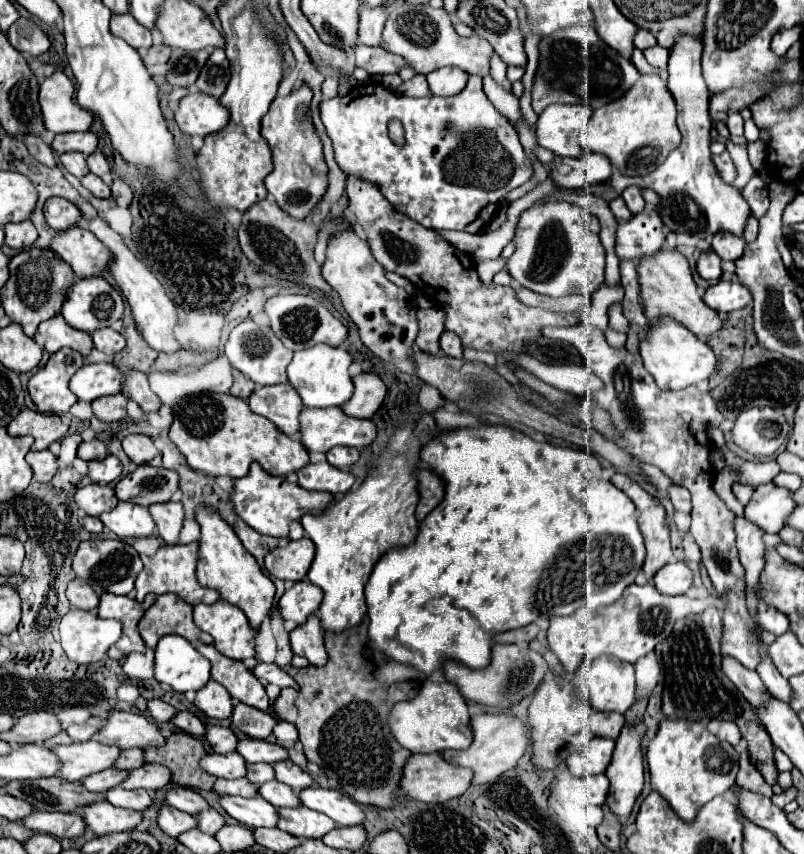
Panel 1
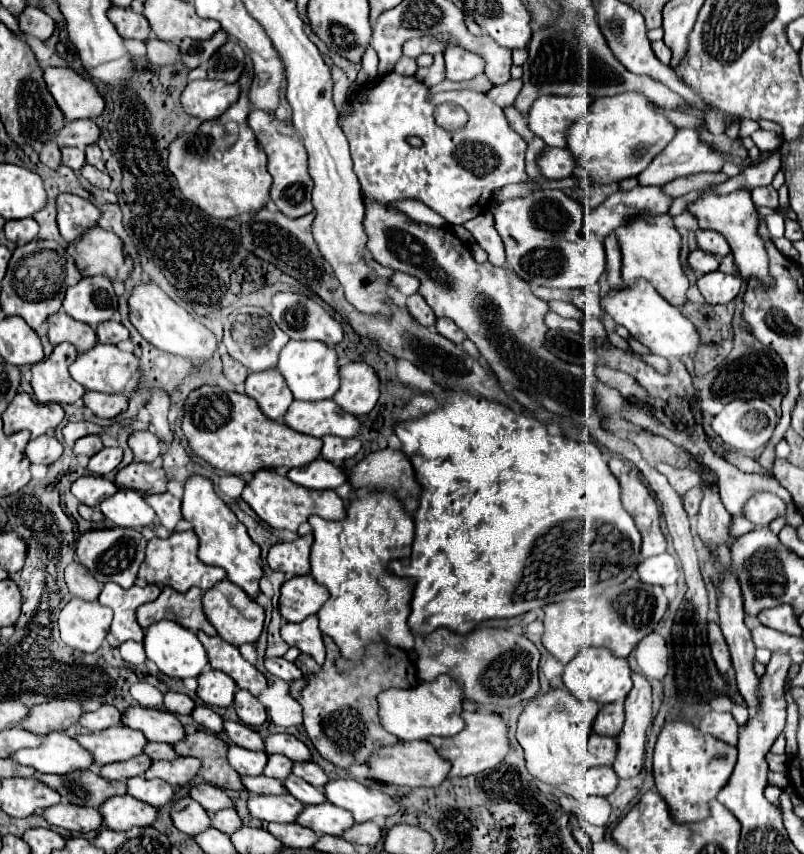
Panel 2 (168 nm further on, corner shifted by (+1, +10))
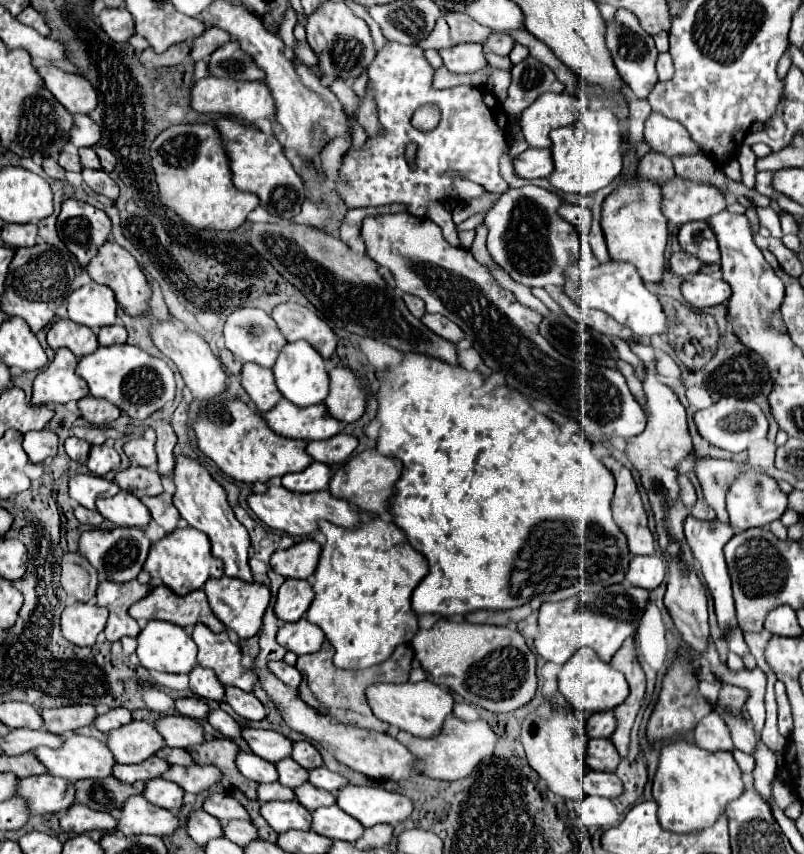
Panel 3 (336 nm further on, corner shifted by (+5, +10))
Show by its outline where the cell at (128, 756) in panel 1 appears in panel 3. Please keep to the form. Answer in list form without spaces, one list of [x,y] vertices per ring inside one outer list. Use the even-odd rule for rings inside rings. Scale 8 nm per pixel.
[[[163,748],[157,752],[159,758],[167,760],[169,764],[177,764],[177,766],[191,766],[193,764],[193,758],[187,754],[187,750],[181,750],[181,748]]]

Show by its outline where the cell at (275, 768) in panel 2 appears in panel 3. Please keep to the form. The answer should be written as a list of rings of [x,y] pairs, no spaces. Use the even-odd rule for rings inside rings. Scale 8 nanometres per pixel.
[[[293,758],[277,762],[277,772],[279,772],[279,782],[289,788],[297,788],[309,780],[309,772],[301,768]]]

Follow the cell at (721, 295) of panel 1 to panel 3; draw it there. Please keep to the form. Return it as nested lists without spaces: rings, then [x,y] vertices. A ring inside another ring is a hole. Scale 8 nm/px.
[[[693,274],[683,280],[681,294],[695,308],[709,308],[725,302],[731,296],[731,288],[719,276]]]

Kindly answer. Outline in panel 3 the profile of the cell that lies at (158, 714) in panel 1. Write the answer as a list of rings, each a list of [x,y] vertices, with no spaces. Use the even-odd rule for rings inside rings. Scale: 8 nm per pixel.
[[[181,698],[175,702],[175,710],[183,716],[189,716],[189,718],[195,718],[195,720],[201,720],[201,718],[207,718],[209,714],[209,706],[205,700],[201,698]]]

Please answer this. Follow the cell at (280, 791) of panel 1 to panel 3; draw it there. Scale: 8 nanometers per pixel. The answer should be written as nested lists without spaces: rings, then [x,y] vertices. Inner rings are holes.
[[[307,782],[305,786],[295,788],[295,794],[297,794],[297,800],[299,800],[309,812],[313,812],[313,810],[317,810],[317,808],[321,808],[321,806],[333,806],[333,804],[337,802],[335,794],[325,792],[325,790],[321,790],[321,788],[315,788],[315,786],[309,784],[309,782]]]

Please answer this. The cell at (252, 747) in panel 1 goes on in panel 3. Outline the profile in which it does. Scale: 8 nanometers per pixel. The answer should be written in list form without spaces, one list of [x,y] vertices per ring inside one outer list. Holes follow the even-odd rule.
[[[295,742],[293,744],[293,760],[299,762],[305,770],[313,770],[323,766],[323,758],[319,750],[309,742]]]

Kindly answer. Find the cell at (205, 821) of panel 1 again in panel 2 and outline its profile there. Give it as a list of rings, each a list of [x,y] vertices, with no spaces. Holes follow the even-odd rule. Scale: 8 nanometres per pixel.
[[[235,808],[219,810],[217,814],[209,814],[209,818],[211,818],[211,826],[225,832],[225,834],[231,834],[241,826],[241,820],[239,820]]]

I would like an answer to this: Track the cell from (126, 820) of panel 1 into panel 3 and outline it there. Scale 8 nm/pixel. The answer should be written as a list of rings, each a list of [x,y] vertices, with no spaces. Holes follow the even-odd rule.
[[[133,796],[125,802],[123,814],[119,818],[117,832],[125,836],[153,834],[153,836],[171,836],[179,828],[179,818],[165,808],[157,808],[147,802],[143,796]]]

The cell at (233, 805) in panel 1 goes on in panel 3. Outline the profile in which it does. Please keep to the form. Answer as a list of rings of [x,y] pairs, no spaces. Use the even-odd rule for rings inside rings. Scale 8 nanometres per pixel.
[[[297,800],[293,802],[267,802],[261,806],[261,816],[275,832],[287,830],[311,830],[311,812]]]

